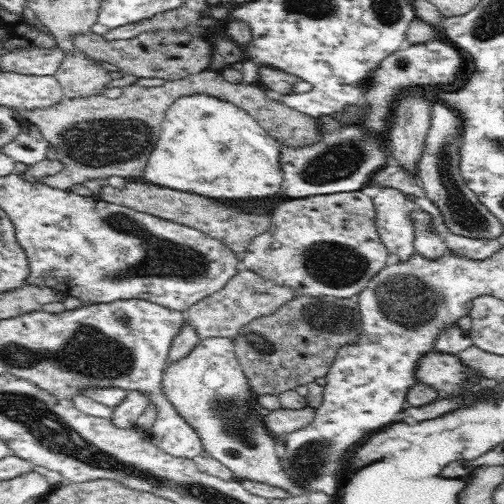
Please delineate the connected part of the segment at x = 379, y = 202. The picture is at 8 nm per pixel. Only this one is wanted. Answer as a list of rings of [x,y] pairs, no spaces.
[[[382,187],[373,202],[378,213],[377,229],[393,259],[406,260],[415,252],[410,214],[418,208],[404,192]]]

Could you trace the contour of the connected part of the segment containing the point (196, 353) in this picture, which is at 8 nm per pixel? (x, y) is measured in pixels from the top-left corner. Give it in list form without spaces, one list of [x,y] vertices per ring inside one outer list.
[[[230,338],[201,339],[188,356],[167,362],[161,383],[166,398],[198,433],[203,451],[231,468],[239,480],[264,483],[272,489],[280,488],[292,497],[308,493],[283,470],[274,452],[279,440],[266,431],[258,416],[250,413],[255,394],[234,357],[234,343],[230,343]]]

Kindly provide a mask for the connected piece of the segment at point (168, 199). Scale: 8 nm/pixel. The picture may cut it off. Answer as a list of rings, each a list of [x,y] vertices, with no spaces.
[[[129,180],[122,190],[108,185],[106,188],[94,192],[94,197],[117,206],[132,208],[137,212],[144,212],[176,224],[195,228],[195,230],[222,242],[228,249],[240,254],[255,237],[267,232],[267,228],[270,226],[270,213],[254,215],[233,207],[225,208],[223,200],[208,199],[191,194],[191,192],[174,191],[138,180]]]

